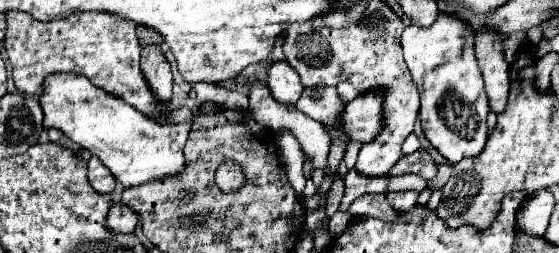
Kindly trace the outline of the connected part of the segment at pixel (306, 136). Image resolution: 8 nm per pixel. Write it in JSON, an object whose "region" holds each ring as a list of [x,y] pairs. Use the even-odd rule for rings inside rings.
{"region":[[[254,82],[252,84],[252,92],[250,92],[250,108],[248,108],[254,116],[256,122],[264,124],[266,128],[270,128],[272,132],[278,130],[290,130],[296,140],[300,142],[302,150],[312,158],[312,166],[314,168],[322,168],[326,170],[326,158],[328,158],[328,148],[330,148],[330,136],[326,134],[326,130],[322,128],[322,124],[316,124],[312,118],[304,116],[302,112],[298,112],[294,106],[284,106],[278,100],[274,100],[274,96],[268,92],[268,86],[262,82]]]}

